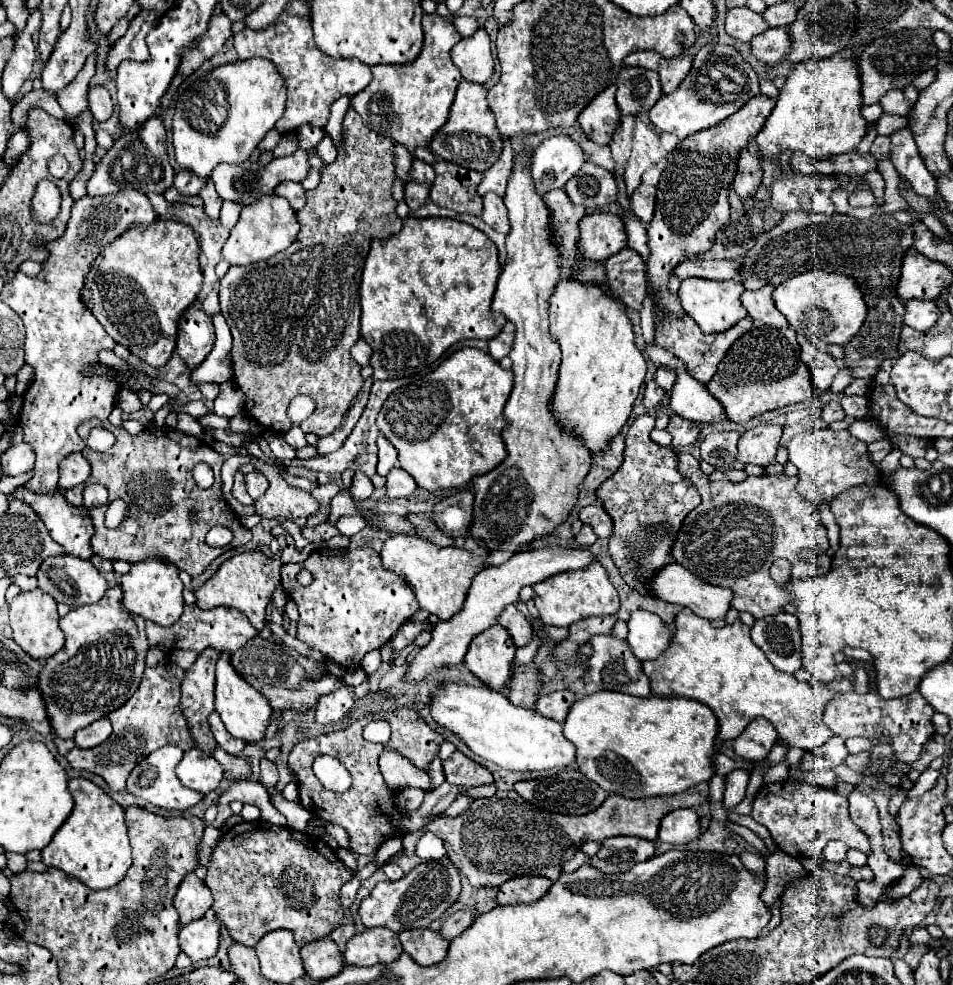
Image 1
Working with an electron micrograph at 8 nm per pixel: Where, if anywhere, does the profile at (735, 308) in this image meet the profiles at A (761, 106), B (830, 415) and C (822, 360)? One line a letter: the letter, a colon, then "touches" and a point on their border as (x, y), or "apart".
A: touches (681, 305)
B: apart
C: apart

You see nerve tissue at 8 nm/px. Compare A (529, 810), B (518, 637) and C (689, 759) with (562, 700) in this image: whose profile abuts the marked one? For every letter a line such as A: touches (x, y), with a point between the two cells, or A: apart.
A: apart
B: apart
C: touches (568, 711)

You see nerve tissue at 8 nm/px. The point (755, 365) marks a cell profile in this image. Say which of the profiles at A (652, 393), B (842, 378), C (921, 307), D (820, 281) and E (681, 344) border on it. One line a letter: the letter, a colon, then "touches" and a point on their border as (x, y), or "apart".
A: apart
B: apart
C: apart
D: touches (794, 331)
E: touches (728, 350)

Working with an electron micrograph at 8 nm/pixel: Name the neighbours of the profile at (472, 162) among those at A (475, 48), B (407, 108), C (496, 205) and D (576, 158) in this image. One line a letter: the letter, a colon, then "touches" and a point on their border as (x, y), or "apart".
A: touches (472, 81)
B: touches (448, 114)
C: apart
D: apart

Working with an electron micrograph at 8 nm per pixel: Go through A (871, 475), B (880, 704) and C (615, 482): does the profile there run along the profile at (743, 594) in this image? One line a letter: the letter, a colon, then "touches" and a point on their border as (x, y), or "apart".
A: touches (802, 494)
B: apart
C: touches (690, 510)

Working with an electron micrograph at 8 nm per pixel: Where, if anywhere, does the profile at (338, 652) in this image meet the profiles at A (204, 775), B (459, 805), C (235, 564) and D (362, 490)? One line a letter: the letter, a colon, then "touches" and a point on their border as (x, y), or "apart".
A: apart
B: apart
C: touches (279, 574)
D: apart

